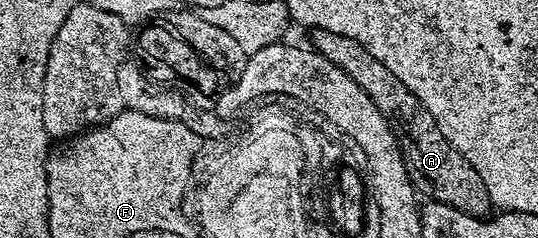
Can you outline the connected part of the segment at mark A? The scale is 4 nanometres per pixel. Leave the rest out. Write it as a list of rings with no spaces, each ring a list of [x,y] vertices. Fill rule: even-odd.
[[[311,29],[309,34],[309,45],[313,50],[324,56],[324,60],[332,60],[332,64],[336,64],[340,72],[348,72],[348,76],[352,76],[352,80],[356,80],[356,84],[360,84],[360,88],[368,92],[368,100],[372,100],[372,104],[376,104],[376,108],[380,108],[380,112],[390,119],[390,124],[394,127],[394,135],[398,138],[404,168],[415,191],[422,196],[427,194],[425,197],[431,202],[446,204],[464,214],[470,214],[473,218],[487,217],[491,213],[492,203],[480,176],[476,176],[472,164],[468,164],[468,160],[464,160],[464,156],[460,156],[460,152],[456,152],[456,148],[452,148],[448,140],[444,140],[444,132],[440,132],[438,120],[432,116],[432,112],[428,112],[428,108],[424,108],[424,104],[420,104],[420,100],[416,100],[416,96],[412,96],[412,92],[408,92],[408,88],[404,88],[404,84],[400,84],[400,80],[392,76],[392,72],[384,68],[384,64],[376,60],[372,52],[368,52],[368,48],[356,44],[356,40],[348,40],[348,36],[330,34],[326,30]]]

